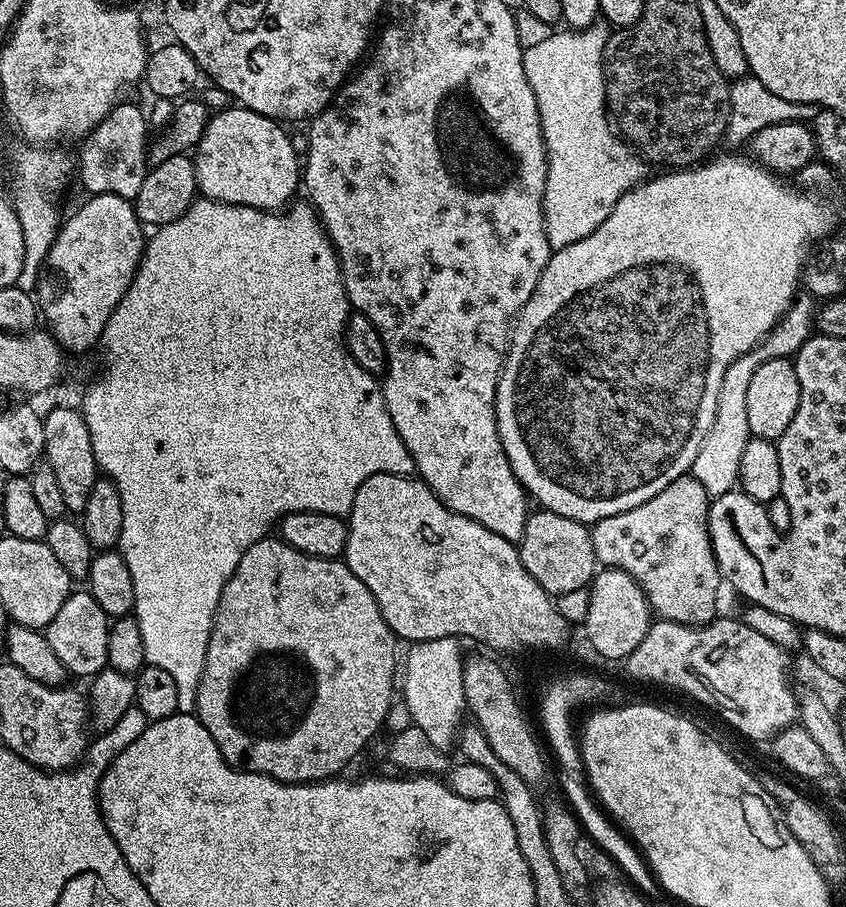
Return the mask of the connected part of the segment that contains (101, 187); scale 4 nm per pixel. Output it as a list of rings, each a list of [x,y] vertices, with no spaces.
[[[122,102],[112,109],[112,113],[83,141],[84,149],[80,152],[80,176],[92,187],[95,195],[114,194],[127,200],[135,201],[138,190],[142,190],[142,182],[146,175],[146,149],[150,144],[148,136],[148,120],[144,112],[136,104]]]

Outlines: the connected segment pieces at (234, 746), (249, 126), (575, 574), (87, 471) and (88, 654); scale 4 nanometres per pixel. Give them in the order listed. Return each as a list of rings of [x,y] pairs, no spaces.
[[[265,538],[254,542],[254,546],[250,546],[250,550],[246,550],[246,554],[242,554],[242,562],[238,562],[238,566],[234,570],[234,574],[226,582],[226,586],[220,595],[220,605],[216,607],[216,623],[212,626],[212,633],[210,634],[210,642],[206,650],[206,666],[204,673],[200,679],[198,686],[198,694],[196,695],[196,707],[194,709],[195,715],[200,717],[200,721],[206,726],[206,730],[210,730],[210,734],[214,738],[214,742],[218,742],[220,752],[228,763],[243,768],[245,772],[257,772],[258,774],[266,774],[275,780],[281,780],[287,784],[315,784],[322,780],[330,780],[341,775],[340,772],[368,743],[372,740],[372,735],[375,734],[379,728],[385,727],[385,720],[387,718],[388,710],[394,701],[392,695],[392,683],[397,683],[398,674],[396,678],[396,644],[398,645],[398,637],[392,631],[391,626],[386,622],[386,618],[382,614],[382,610],[378,606],[378,602],[374,598],[374,594],[370,594],[370,590],[366,585],[357,578],[353,572],[344,563],[343,559],[337,558],[334,560],[323,560],[317,556],[310,554],[302,554],[302,550],[294,550],[294,546],[290,546],[285,540],[279,538]]]
[[[229,106],[219,109],[209,119],[195,149],[196,183],[203,195],[223,204],[237,204],[265,210],[280,210],[293,203],[296,191],[302,188],[302,156],[296,153],[290,137],[284,133],[283,123],[271,120],[243,106]]]
[[[547,510],[533,511],[518,547],[522,566],[553,598],[570,590],[588,588],[598,571],[589,525],[580,524],[574,518],[566,518],[562,514]]]
[[[76,407],[52,408],[49,412],[43,413],[43,419],[45,426],[43,459],[58,478],[58,486],[62,489],[62,499],[66,501],[68,512],[83,513],[86,501],[89,500],[98,479],[94,446],[90,444],[90,430],[86,426],[86,418],[83,411]]]
[[[74,590],[62,604],[62,610],[54,616],[46,629],[46,635],[54,654],[58,654],[58,662],[65,673],[76,676],[96,676],[108,668],[108,630],[110,618],[94,602],[91,592]]]

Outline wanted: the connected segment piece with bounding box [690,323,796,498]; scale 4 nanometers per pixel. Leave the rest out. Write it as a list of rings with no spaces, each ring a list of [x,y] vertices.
[[[786,324],[777,327],[776,331],[767,336],[758,347],[739,356],[724,372],[716,417],[690,469],[691,475],[695,476],[698,482],[702,482],[709,497],[724,496],[737,487],[742,458],[749,440],[753,439],[750,422],[746,418],[746,390],[750,386],[750,378],[754,378],[754,370],[758,370],[762,362],[789,355],[788,343],[795,338],[796,328],[792,324]]]

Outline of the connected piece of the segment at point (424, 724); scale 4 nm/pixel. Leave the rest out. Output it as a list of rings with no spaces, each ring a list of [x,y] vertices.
[[[447,636],[442,639],[430,639],[430,640],[421,640],[417,641],[414,645],[411,645],[409,654],[408,654],[408,662],[406,664],[406,676],[402,678],[402,684],[404,680],[404,695],[402,695],[403,701],[405,702],[413,721],[413,725],[420,727],[426,734],[428,734],[428,738],[434,744],[434,746],[441,749],[449,749],[450,744],[452,745],[457,741],[459,734],[462,729],[462,725],[464,719],[462,720],[462,714],[464,715],[464,711],[467,709],[467,704],[465,702],[465,684],[464,684],[464,653],[462,654],[462,648],[460,646],[461,641],[457,637]]]

